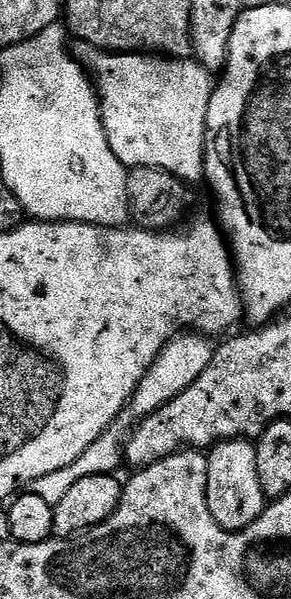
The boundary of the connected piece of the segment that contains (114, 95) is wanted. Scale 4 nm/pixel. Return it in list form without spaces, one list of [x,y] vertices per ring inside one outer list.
[[[86,41],[74,46],[72,56],[87,67],[97,90],[101,122],[112,127],[109,142],[115,147],[134,145],[145,153],[161,153],[160,168],[186,183],[200,182],[205,171],[207,111],[215,88],[210,70],[196,59],[102,51]]]

